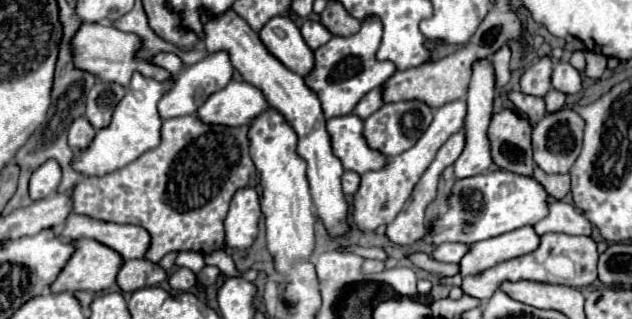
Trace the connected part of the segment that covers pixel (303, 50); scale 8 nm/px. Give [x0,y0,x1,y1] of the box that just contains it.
[259,16,313,76]

